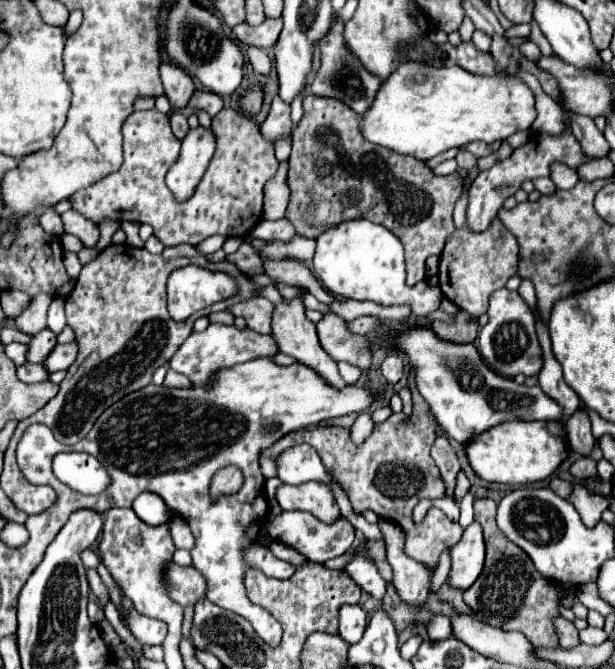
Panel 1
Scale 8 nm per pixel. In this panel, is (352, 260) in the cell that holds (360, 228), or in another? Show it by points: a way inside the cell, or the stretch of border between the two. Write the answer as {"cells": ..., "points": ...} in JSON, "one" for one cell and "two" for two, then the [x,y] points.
{"cells":"one","points":[[360,244]]}

